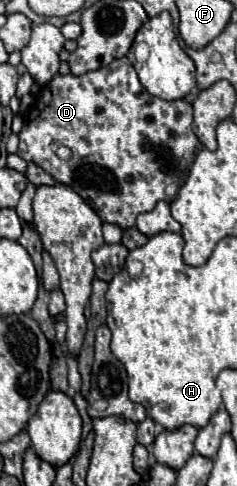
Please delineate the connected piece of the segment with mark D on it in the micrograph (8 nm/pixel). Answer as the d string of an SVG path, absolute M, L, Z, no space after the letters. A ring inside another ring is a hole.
M119 58L119 60L113 60L109 66L103 66L99 70L93 70L93 72L87 72L83 76L73 76L73 74L67 74L67 76L55 76L47 86L43 86L43 90L39 92L39 96L35 98L35 104L31 106L31 110L25 114L25 124L23 124L23 130L19 132L19 156L27 162L35 162L37 166L41 166L47 174L51 174L57 182L61 184L67 184L71 186L81 198L89 200L87 204L99 214L99 218L103 222L109 222L109 224L117 224L121 226L123 230L125 228L131 228L135 226L135 218L141 214L141 212L149 212L155 208L155 204L159 200L171 200L171 196L177 194L181 182L185 182L187 178L187 172L195 160L195 154L201 146L201 142L197 140L193 128L191 128L191 122L193 122L193 110L191 110L191 104L185 102L185 100L175 100L175 102L167 102L167 100L161 100L161 98L155 98L151 96L143 84L139 82L139 76L135 72L135 68L131 66L131 62L127 58ZM59 146L67 146L71 148L71 158L69 160L61 160L57 156L57 148Z

